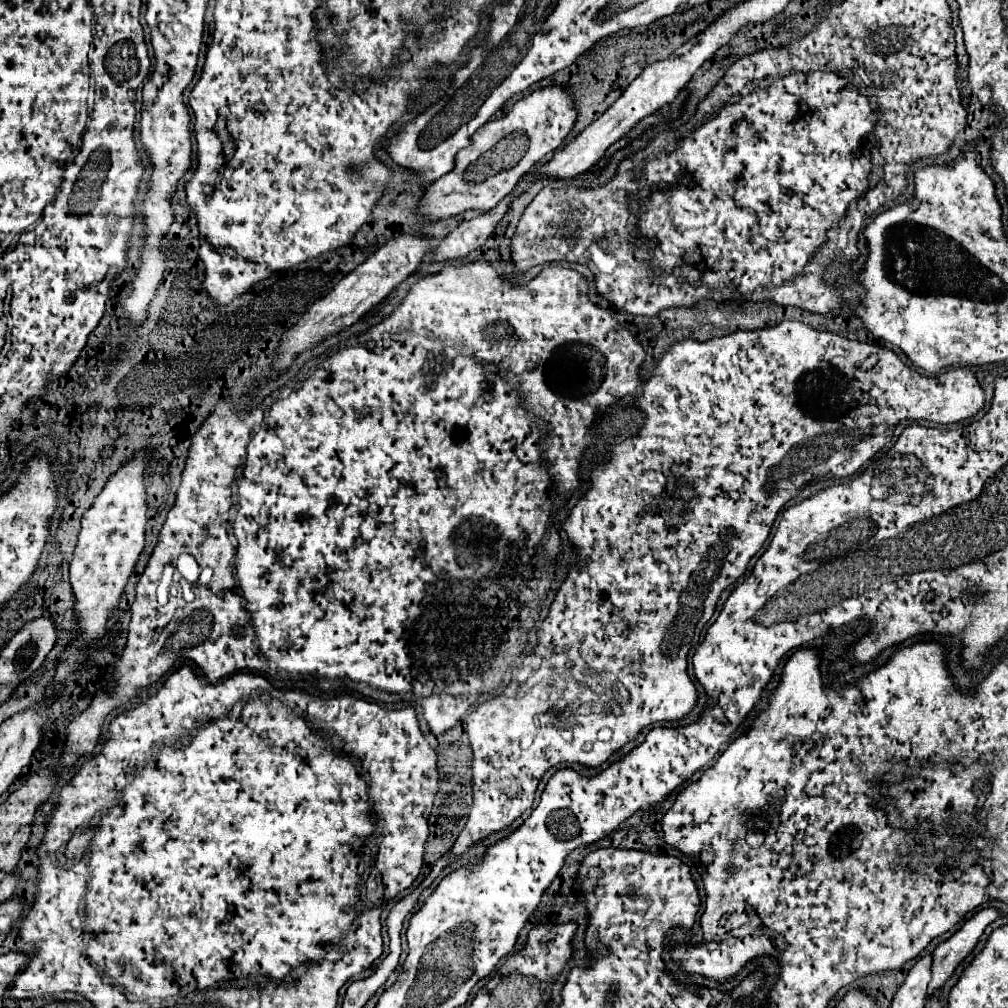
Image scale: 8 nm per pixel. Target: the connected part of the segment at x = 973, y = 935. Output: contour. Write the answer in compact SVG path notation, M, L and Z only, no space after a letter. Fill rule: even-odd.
M985 908L979 910L973 918L969 918L951 938L947 938L945 942L941 942L933 952L933 966L931 966L931 982L929 982L929 990L927 990L927 998L931 998L935 994L935 990L939 990L949 976L953 974L953 970L973 952L977 940L981 938L983 930L999 916L997 910L993 908Z

